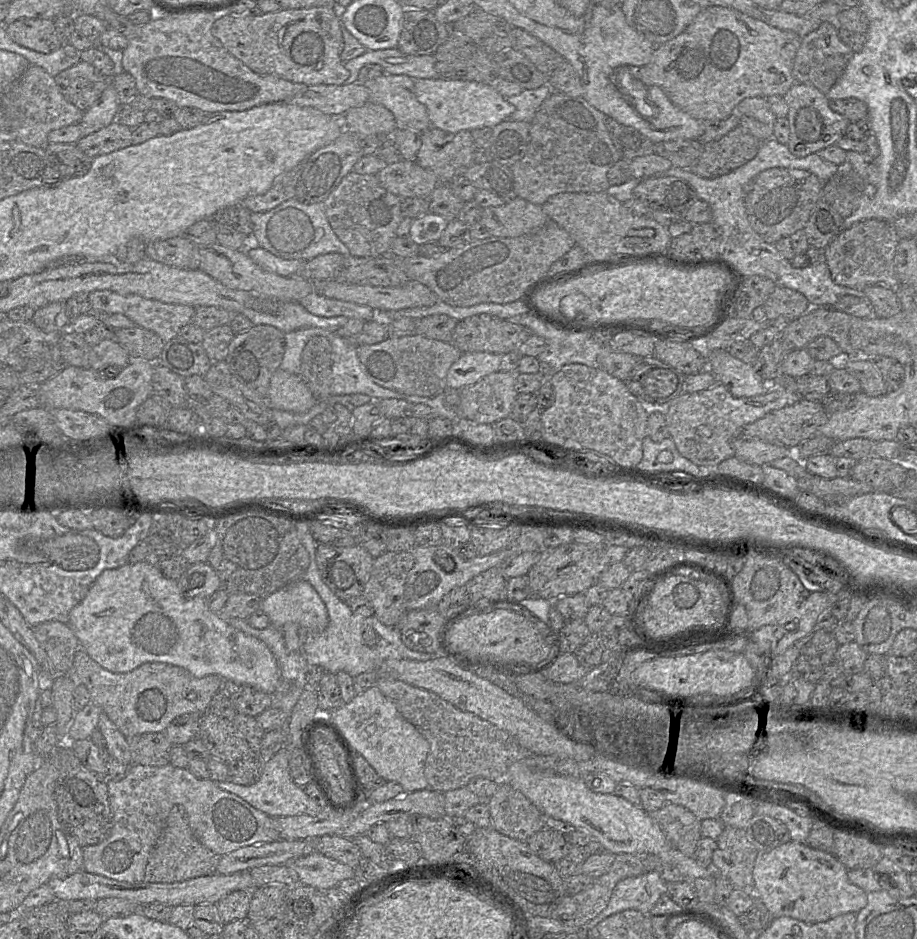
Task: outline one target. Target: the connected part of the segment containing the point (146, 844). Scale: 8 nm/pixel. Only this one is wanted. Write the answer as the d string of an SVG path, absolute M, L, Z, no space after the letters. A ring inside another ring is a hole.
M132 764L120 781L107 780L114 817L110 836L103 842L83 847L83 870L117 881L140 883L151 850L159 839L171 809L182 806L197 840L222 856L241 847L280 839L275 819L255 809L240 797L220 789L209 779L196 778L187 768Z

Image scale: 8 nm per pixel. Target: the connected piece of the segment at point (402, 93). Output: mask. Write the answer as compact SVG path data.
M384 73L365 84L369 92L369 102L387 108L395 118L397 129L409 129L422 133L431 126L426 107L416 97L414 79L406 75Z

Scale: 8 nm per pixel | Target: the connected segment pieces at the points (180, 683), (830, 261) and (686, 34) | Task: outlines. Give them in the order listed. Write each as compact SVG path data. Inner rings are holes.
M82 648L75 653L72 675L78 683L87 688L91 696L90 703L99 706L126 738L146 733L161 733L181 715L206 713L213 696L222 689L224 684L224 680L218 675L196 678L184 668L161 662L144 663L127 673L113 673L93 661Z
M863 220L843 229L823 250L833 282L859 291L871 285L882 285L895 291L899 281L895 272L894 256L899 241L891 222L884 220Z
M713 6L702 10L677 37L655 47L647 65L629 66L629 70L634 79L646 86L660 87L676 107L700 122L723 120L735 113L744 99L784 97L796 83L793 65L801 43L802 38L796 33L772 27L730 8Z

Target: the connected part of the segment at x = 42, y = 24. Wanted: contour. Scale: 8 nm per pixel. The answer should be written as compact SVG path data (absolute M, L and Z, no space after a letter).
M20 18L4 26L15 43L40 53L51 53L67 42L57 34L52 19Z

